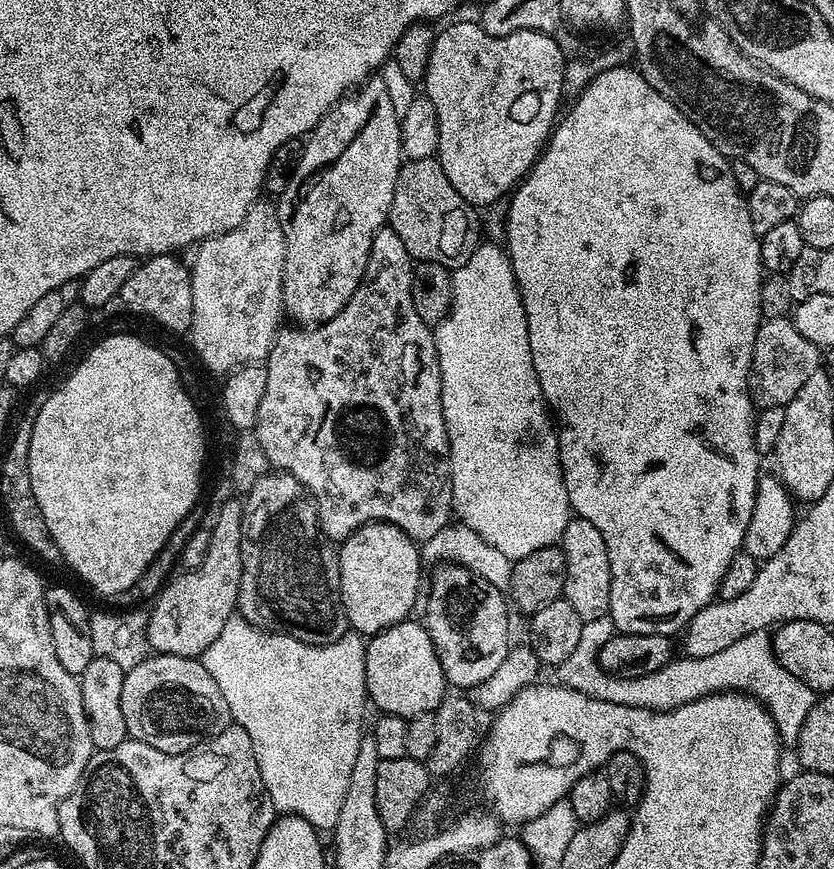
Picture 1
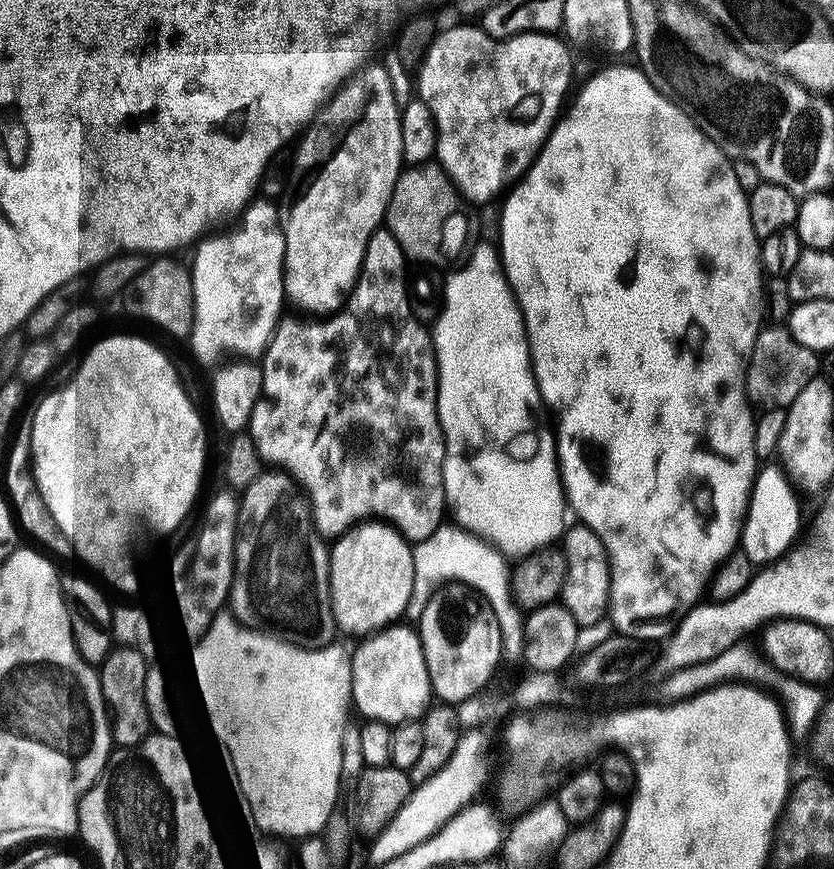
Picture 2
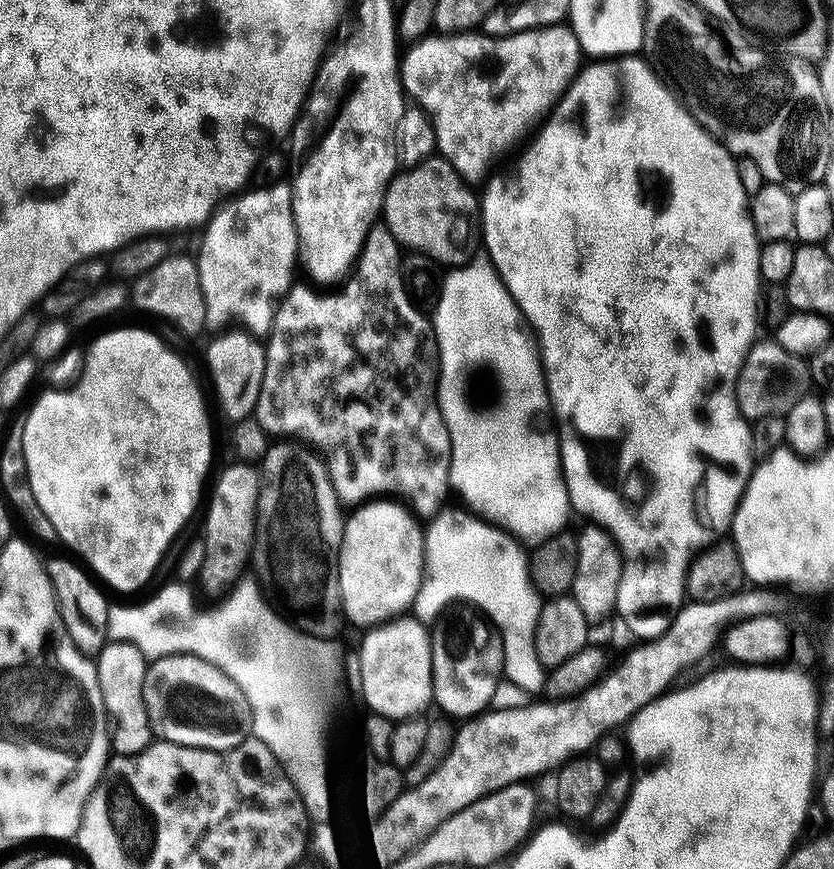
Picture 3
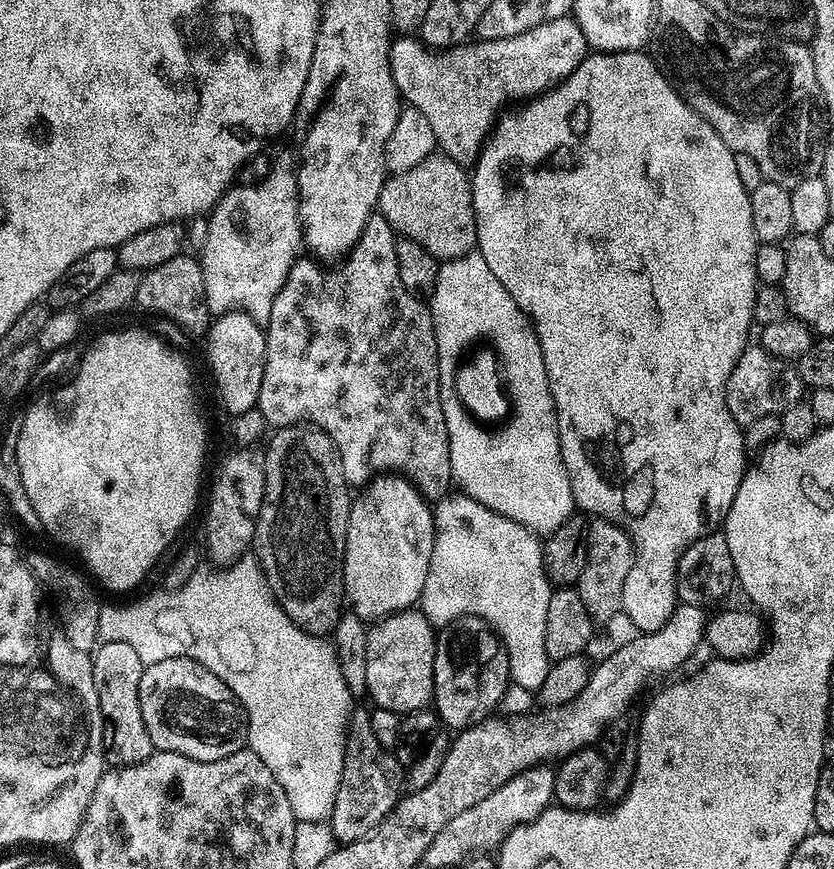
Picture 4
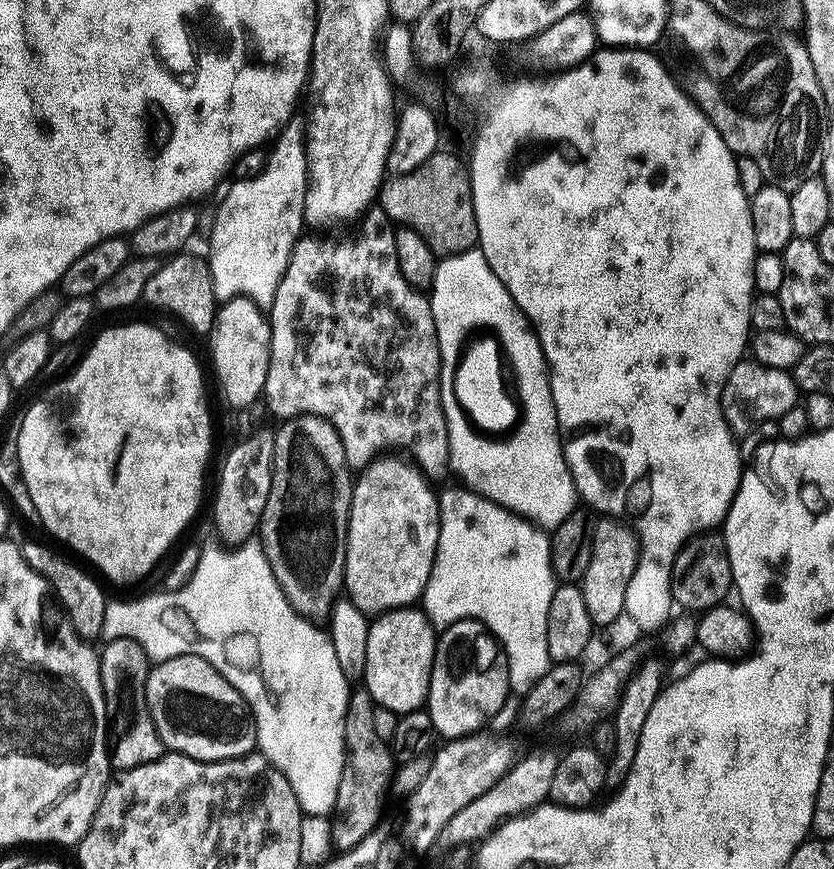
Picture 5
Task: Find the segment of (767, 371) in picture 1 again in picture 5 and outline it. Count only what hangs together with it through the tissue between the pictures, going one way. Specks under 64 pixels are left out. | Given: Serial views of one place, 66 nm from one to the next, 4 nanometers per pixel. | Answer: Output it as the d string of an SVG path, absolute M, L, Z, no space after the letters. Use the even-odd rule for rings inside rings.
M752 358L741 360L734 366L734 370L730 370L730 378L726 378L726 386L720 399L722 414L736 434L750 432L756 425L767 420L779 421L786 410L797 407L797 404L798 389L791 371L758 364Z

